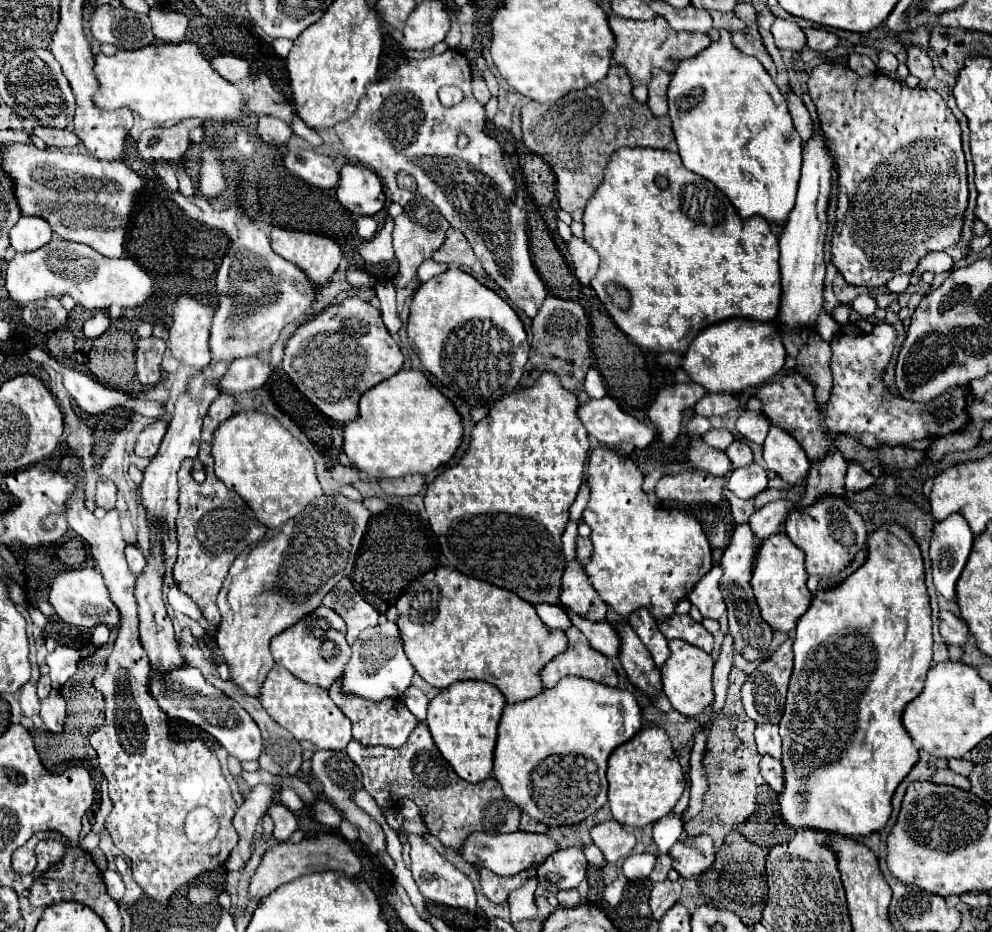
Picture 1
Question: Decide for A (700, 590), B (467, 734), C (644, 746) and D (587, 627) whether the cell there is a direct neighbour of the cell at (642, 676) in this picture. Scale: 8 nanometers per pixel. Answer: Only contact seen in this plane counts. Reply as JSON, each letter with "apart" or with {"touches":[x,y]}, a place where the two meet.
{"A":"apart","B":"apart","C":"apart","D":{"touches":[619,639]}}

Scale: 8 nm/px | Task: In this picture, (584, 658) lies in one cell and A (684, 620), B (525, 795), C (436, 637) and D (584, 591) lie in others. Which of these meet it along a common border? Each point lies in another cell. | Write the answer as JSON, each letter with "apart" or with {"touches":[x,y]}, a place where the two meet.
{"A":"apart","B":{"touches":[580,677]},"C":{"touches":[546,664]},"D":"apart"}

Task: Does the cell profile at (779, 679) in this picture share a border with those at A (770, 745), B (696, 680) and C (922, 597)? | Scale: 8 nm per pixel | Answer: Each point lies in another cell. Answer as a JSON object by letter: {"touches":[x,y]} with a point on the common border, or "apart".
{"A":{"touches":[768,723]},"B":"apart","C":{"touches":[789,679]}}

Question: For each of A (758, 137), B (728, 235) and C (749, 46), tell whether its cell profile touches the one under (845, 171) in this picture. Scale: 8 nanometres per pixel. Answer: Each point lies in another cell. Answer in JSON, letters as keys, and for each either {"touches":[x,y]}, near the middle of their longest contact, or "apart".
{"A":"apart","B":"apart","C":"apart"}

